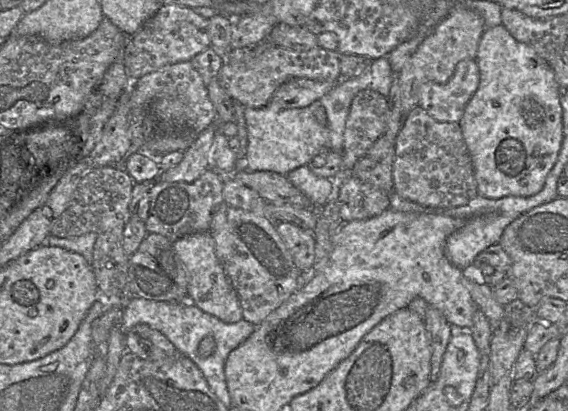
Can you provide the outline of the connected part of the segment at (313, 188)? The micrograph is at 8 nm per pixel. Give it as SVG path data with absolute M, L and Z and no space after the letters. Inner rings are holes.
M308 165L301 166L285 176L310 199L314 207L321 208L331 199L332 180L315 175Z

